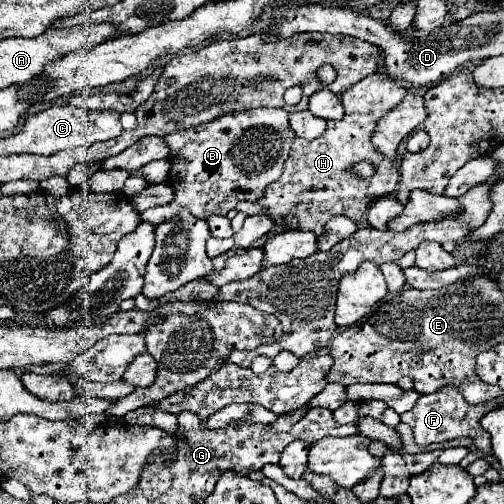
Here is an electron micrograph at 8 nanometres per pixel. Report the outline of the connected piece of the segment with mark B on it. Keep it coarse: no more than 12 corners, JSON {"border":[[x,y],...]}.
{"border":[[285,109],[227,113],[165,137],[171,203],[209,219],[257,203],[295,133]]}

